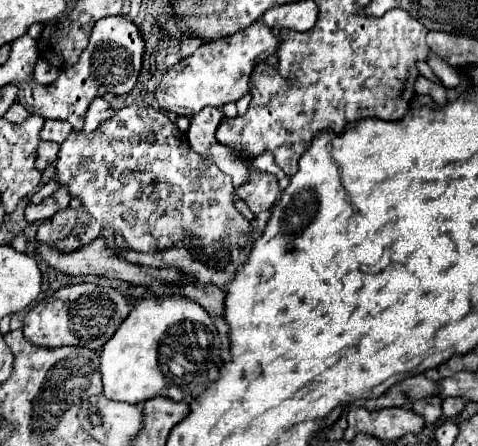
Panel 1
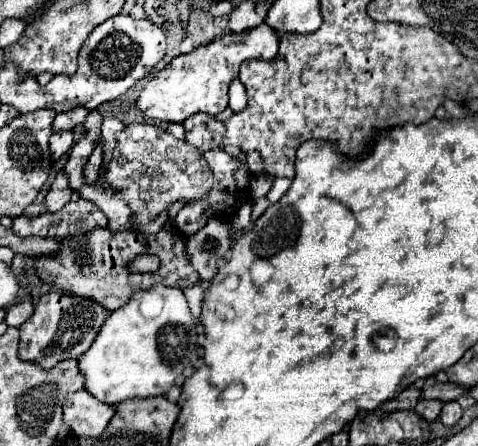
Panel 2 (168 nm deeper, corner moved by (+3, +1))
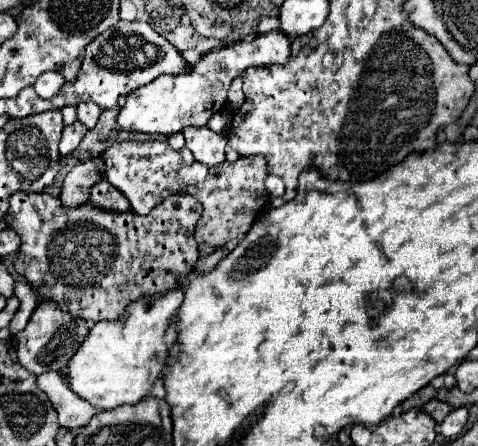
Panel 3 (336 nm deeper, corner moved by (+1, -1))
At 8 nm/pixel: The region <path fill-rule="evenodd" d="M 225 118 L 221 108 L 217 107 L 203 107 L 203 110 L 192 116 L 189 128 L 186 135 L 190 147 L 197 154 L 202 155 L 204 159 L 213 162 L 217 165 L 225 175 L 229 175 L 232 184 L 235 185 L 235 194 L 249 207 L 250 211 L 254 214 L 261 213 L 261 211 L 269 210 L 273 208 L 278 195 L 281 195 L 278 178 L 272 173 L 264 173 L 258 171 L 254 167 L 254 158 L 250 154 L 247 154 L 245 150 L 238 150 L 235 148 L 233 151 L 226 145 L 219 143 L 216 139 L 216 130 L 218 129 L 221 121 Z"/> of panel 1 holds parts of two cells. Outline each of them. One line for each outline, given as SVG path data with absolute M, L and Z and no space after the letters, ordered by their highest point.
M203 107L192 116L186 135L190 147L204 159L217 165L225 175L229 175L235 188L247 181L248 169L243 161L234 155L234 151L216 139L216 130L225 118L221 108Z
M235 148L234 155L243 161L248 169L248 177L245 183L235 188L235 194L249 207L254 214L273 208L278 195L281 195L278 178L272 173L258 171L254 167L254 158L245 150Z

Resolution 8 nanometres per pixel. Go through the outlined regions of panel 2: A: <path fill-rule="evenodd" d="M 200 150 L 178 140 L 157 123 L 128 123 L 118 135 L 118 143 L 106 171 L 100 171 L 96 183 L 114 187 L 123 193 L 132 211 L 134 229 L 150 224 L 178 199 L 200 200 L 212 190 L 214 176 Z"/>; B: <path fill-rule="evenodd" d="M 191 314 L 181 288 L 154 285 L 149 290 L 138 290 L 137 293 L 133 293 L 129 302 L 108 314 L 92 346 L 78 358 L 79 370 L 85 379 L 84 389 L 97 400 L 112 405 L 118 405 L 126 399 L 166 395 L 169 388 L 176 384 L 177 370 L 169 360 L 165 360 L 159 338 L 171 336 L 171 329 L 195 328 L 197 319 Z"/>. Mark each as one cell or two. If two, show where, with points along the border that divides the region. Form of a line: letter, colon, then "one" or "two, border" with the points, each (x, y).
A: one
B: one

